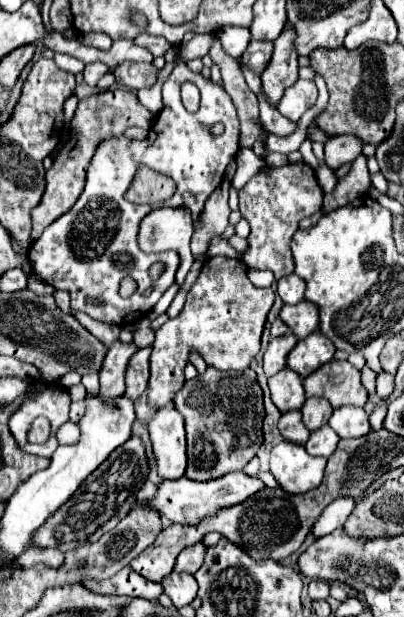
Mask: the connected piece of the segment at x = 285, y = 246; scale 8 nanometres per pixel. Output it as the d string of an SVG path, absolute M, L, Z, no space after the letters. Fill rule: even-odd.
M295 163L275 169L261 169L241 191L239 191L239 211L247 217L251 225L249 251L243 255L243 261L255 269L273 271L275 279L293 273L291 257L291 237L297 231L301 219L317 213L321 209L321 187L317 183L313 167L307 163Z

